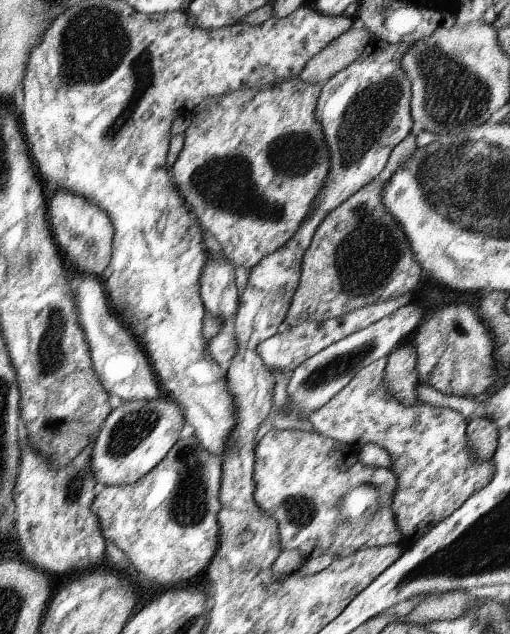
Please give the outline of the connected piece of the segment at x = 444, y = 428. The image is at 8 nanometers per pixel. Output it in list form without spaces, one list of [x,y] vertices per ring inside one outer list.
[[[381,357],[371,362],[369,366],[365,366],[319,410],[315,410],[307,418],[297,417],[288,407],[288,403],[283,408],[283,414],[291,414],[297,420],[307,420],[317,434],[323,434],[343,445],[355,444],[360,447],[365,443],[371,443],[383,448],[389,454],[391,458],[389,470],[397,477],[397,488],[393,492],[389,508],[393,513],[397,530],[401,534],[402,541],[399,545],[402,545],[405,550],[425,532],[429,532],[437,522],[457,510],[471,494],[481,490],[491,480],[493,462],[491,459],[475,460],[471,456],[471,450],[467,448],[467,440],[465,440],[467,419],[460,412],[449,407],[434,407],[421,400],[413,406],[399,404],[385,388],[383,382],[385,365],[386,357]]]

